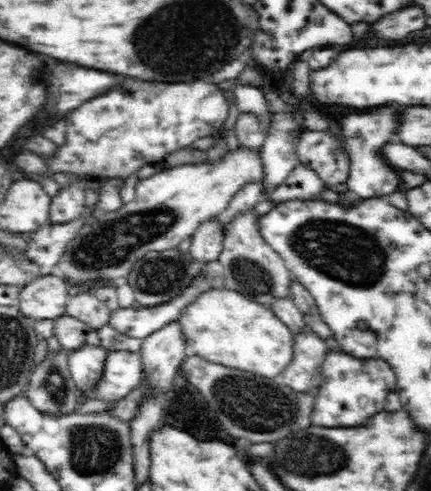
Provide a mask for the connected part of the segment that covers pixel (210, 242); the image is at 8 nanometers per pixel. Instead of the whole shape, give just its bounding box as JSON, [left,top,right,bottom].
[188,219,223,262]

